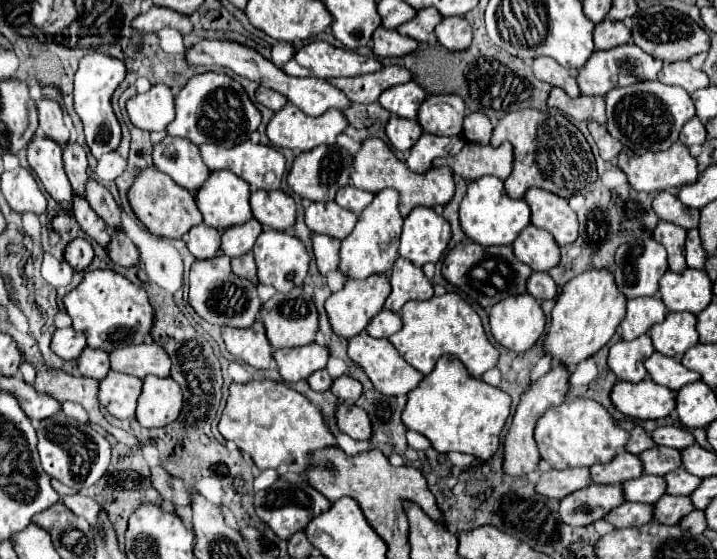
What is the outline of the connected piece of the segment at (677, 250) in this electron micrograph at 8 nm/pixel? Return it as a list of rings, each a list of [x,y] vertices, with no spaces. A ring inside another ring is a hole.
[[[659,221],[659,225],[653,231],[653,239],[657,239],[657,243],[661,243],[667,249],[667,261],[669,261],[669,271],[685,271],[687,263],[685,263],[685,235],[687,231],[673,225],[673,223],[665,223]]]

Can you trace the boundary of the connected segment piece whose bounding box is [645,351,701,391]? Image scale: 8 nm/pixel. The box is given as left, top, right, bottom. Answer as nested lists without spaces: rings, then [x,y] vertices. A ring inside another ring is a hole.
[[[657,351],[649,359],[645,359],[645,369],[657,385],[663,385],[671,391],[679,391],[683,385],[701,379],[701,375],[683,367],[677,359],[661,355]]]

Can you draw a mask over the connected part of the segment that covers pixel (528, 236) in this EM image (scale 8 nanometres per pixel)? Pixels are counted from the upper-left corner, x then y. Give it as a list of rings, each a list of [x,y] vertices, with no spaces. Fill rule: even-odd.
[[[535,225],[525,227],[525,231],[517,235],[513,243],[513,251],[515,257],[521,263],[529,265],[533,271],[549,271],[561,259],[559,245],[555,243],[555,239],[547,231],[537,229]]]

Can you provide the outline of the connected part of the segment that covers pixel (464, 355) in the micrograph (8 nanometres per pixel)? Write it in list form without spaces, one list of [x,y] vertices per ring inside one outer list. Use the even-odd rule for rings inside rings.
[[[445,293],[427,301],[409,301],[403,305],[401,313],[403,329],[391,335],[389,341],[399,351],[399,355],[423,375],[429,375],[433,371],[435,361],[441,355],[455,355],[473,377],[481,377],[487,369],[495,367],[499,351],[489,343],[479,315],[457,293]]]

